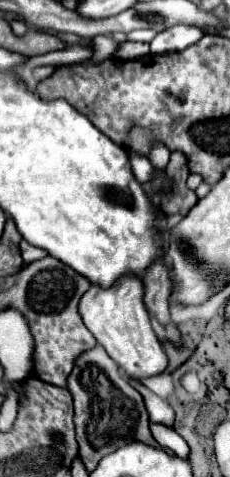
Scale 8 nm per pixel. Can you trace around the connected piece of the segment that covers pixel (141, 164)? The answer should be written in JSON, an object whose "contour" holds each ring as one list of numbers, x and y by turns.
{"contour":[[127,151,127,157,129,157,129,163,131,163,131,169,133,169,135,177,141,183,147,183,149,177,153,177,153,165,149,163,149,159,145,155,135,153,135,151]]}

